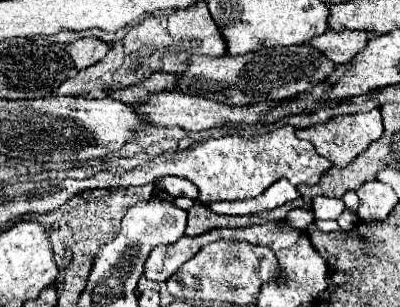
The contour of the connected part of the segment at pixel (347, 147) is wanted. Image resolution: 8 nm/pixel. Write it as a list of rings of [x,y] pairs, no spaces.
[[[374,108],[370,112],[352,114],[352,116],[338,116],[338,118],[328,120],[326,124],[316,124],[316,126],[310,126],[310,128],[304,128],[304,130],[296,130],[296,136],[312,142],[316,152],[320,156],[324,156],[326,160],[330,160],[332,166],[344,168],[360,152],[364,152],[372,140],[378,140],[382,136],[382,132],[384,132],[384,126],[382,126],[382,118],[380,118],[380,110]]]

